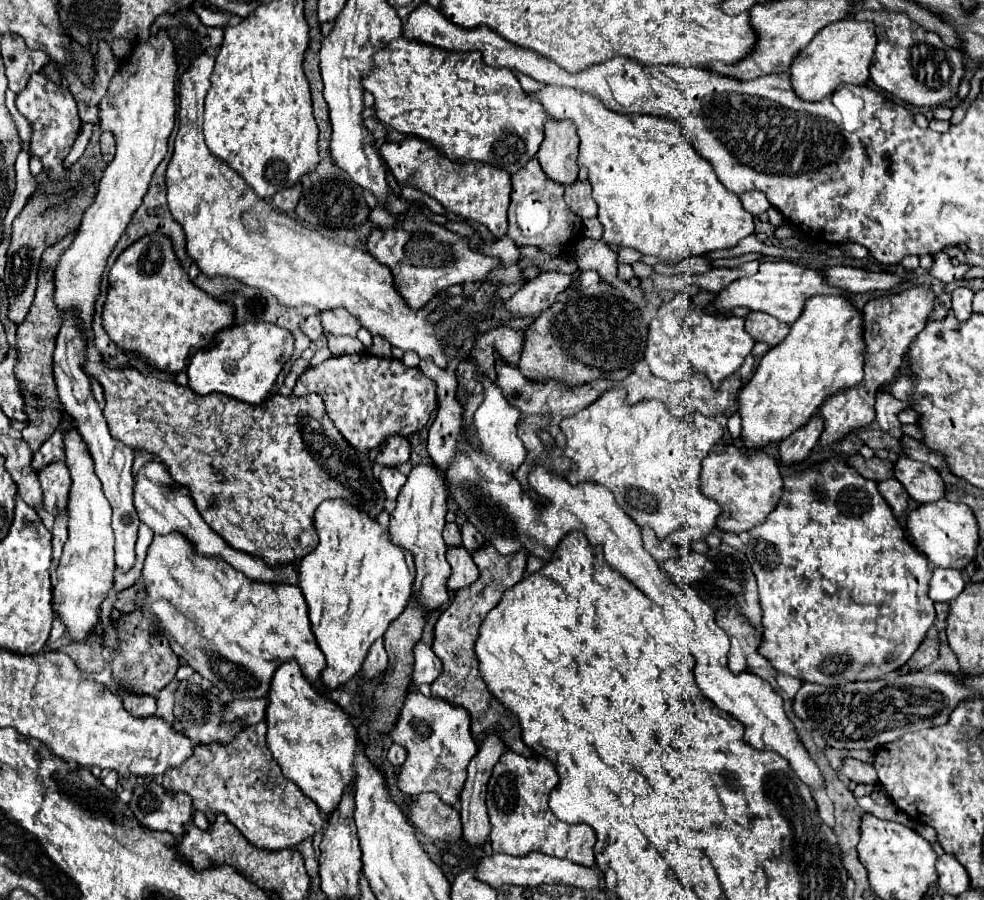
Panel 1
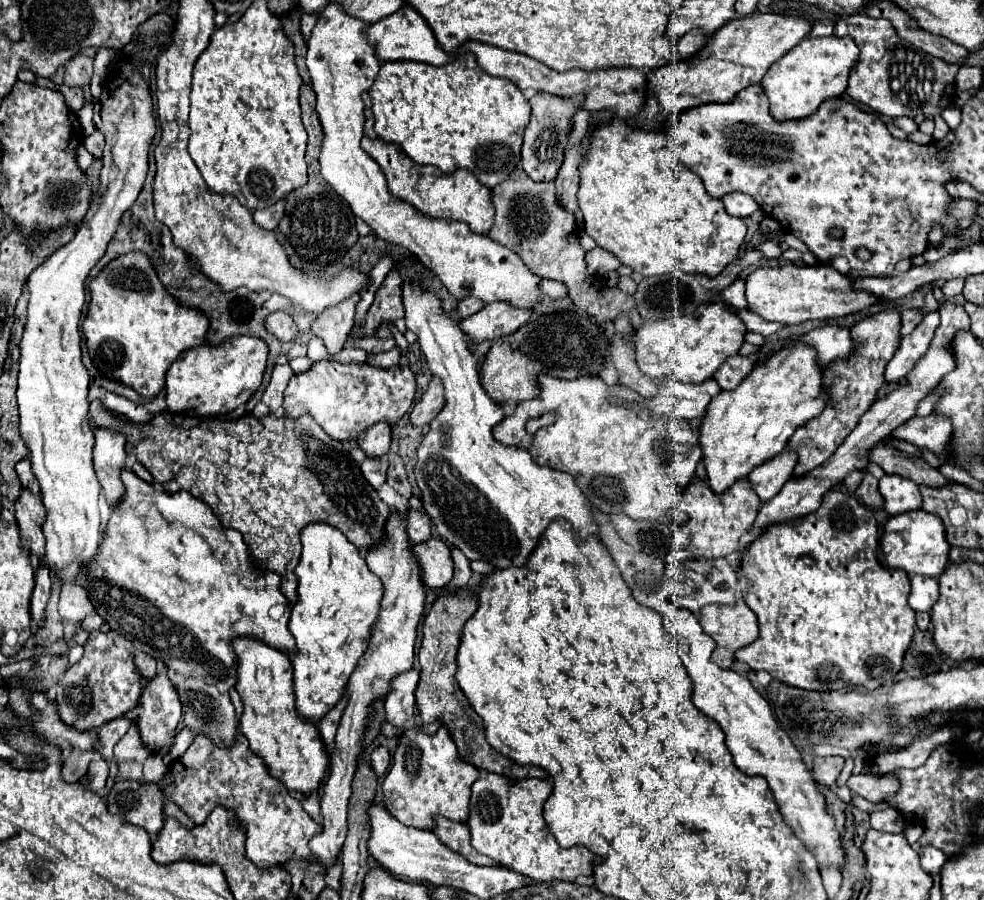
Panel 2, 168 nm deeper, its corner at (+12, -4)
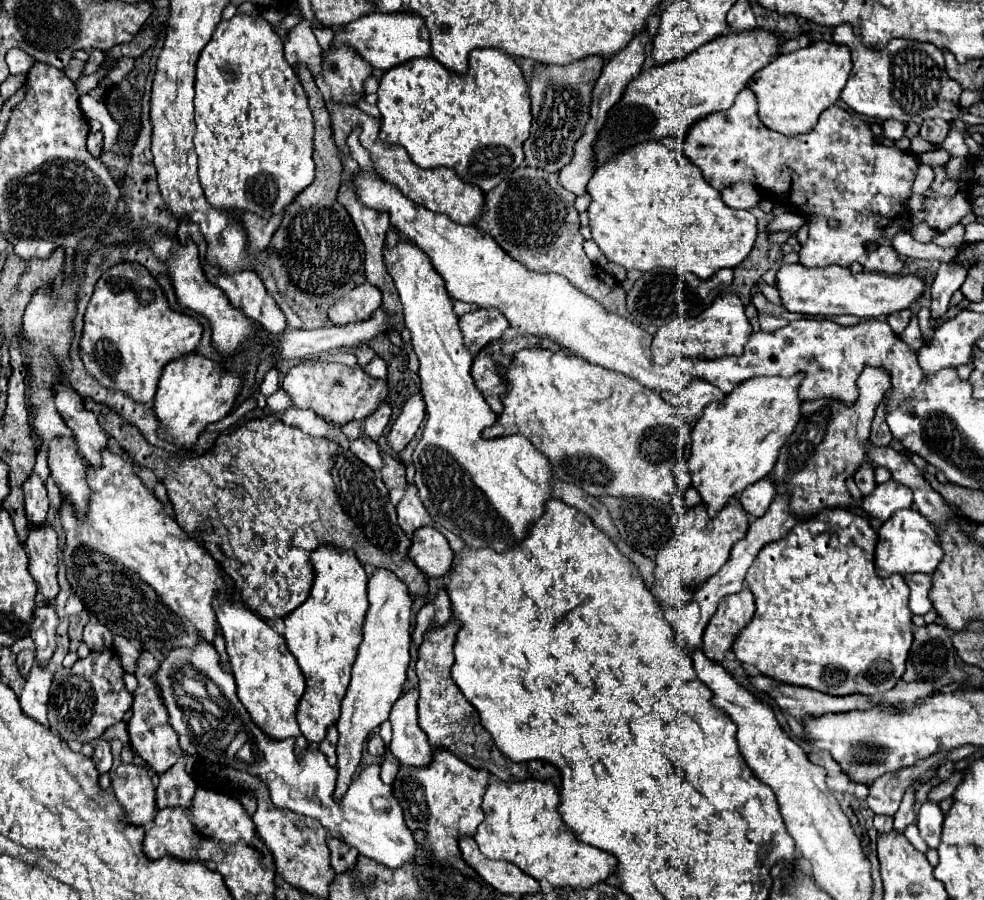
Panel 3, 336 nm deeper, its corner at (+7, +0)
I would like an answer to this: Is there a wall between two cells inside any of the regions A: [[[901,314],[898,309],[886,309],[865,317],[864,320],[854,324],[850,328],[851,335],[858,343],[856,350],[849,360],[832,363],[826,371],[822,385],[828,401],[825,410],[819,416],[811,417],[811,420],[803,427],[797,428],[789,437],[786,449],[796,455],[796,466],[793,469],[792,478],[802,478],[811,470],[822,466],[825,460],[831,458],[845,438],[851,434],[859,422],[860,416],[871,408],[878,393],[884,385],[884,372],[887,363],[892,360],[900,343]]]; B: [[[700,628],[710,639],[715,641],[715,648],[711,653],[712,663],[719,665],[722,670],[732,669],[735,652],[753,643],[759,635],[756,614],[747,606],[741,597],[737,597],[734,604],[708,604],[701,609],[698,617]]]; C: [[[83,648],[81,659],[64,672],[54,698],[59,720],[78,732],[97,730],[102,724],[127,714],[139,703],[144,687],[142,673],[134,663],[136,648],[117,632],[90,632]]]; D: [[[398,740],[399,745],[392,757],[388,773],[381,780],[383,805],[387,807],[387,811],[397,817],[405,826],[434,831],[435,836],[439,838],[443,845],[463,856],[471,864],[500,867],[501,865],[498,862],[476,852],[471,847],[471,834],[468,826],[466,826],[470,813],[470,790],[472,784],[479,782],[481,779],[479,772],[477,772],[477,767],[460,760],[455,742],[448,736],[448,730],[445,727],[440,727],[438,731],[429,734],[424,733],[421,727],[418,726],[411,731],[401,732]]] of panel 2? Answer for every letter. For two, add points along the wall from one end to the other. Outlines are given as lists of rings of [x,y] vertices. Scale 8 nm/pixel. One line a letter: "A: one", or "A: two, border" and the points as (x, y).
A: one
B: one
C: one
D: two, border (465, 824), (439, 815), (435, 819), (434, 830)

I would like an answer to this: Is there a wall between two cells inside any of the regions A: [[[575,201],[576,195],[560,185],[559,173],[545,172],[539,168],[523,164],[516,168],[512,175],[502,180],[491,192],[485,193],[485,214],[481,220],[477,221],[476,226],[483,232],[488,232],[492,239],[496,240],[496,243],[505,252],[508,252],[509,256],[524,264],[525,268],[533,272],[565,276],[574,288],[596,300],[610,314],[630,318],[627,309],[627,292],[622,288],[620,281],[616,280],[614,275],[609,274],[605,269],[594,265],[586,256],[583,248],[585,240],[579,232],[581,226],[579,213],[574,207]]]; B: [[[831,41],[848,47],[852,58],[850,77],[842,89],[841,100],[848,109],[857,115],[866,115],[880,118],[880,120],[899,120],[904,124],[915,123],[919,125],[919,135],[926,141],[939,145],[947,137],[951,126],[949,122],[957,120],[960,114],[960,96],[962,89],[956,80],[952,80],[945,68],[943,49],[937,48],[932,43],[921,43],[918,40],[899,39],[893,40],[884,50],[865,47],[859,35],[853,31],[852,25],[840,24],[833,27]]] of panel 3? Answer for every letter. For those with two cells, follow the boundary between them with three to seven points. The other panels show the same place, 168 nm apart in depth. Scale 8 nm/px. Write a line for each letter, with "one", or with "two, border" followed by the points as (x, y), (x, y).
A: one
B: two, border (948, 123), (941, 117), (931, 117), (925, 119), (919, 125)

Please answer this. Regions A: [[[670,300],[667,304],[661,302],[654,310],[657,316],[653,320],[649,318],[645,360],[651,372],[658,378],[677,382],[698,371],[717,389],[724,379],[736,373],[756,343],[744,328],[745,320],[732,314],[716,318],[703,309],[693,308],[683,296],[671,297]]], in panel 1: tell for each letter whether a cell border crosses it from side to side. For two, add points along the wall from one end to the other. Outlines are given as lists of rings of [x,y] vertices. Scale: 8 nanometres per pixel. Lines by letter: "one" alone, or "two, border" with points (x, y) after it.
A: one

